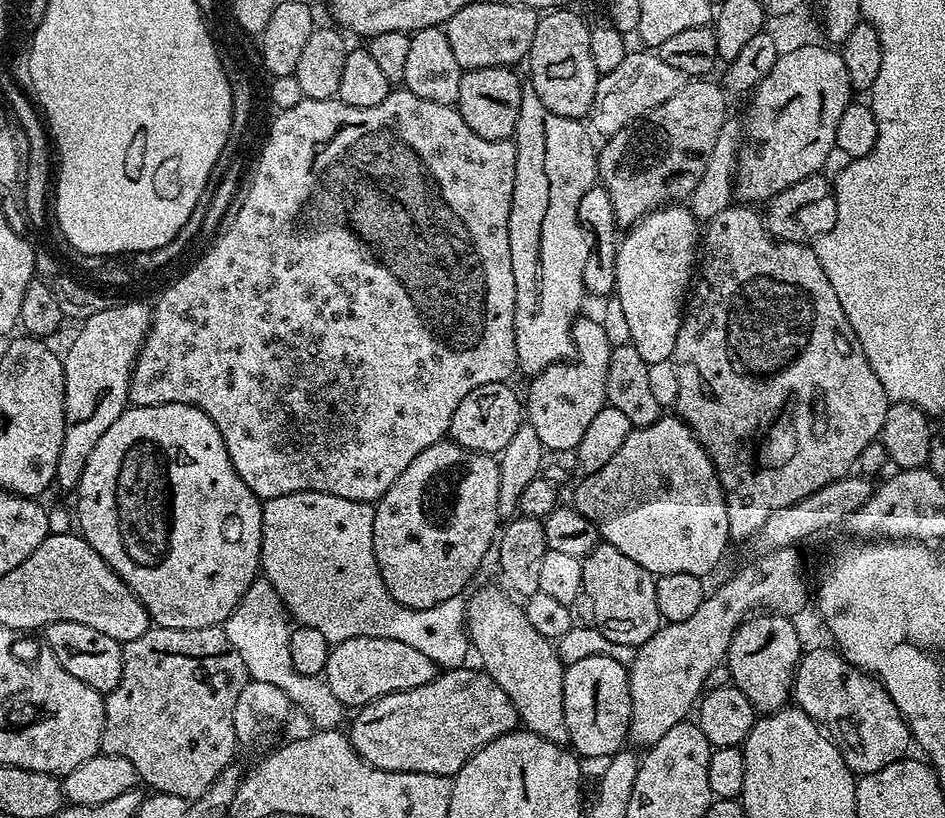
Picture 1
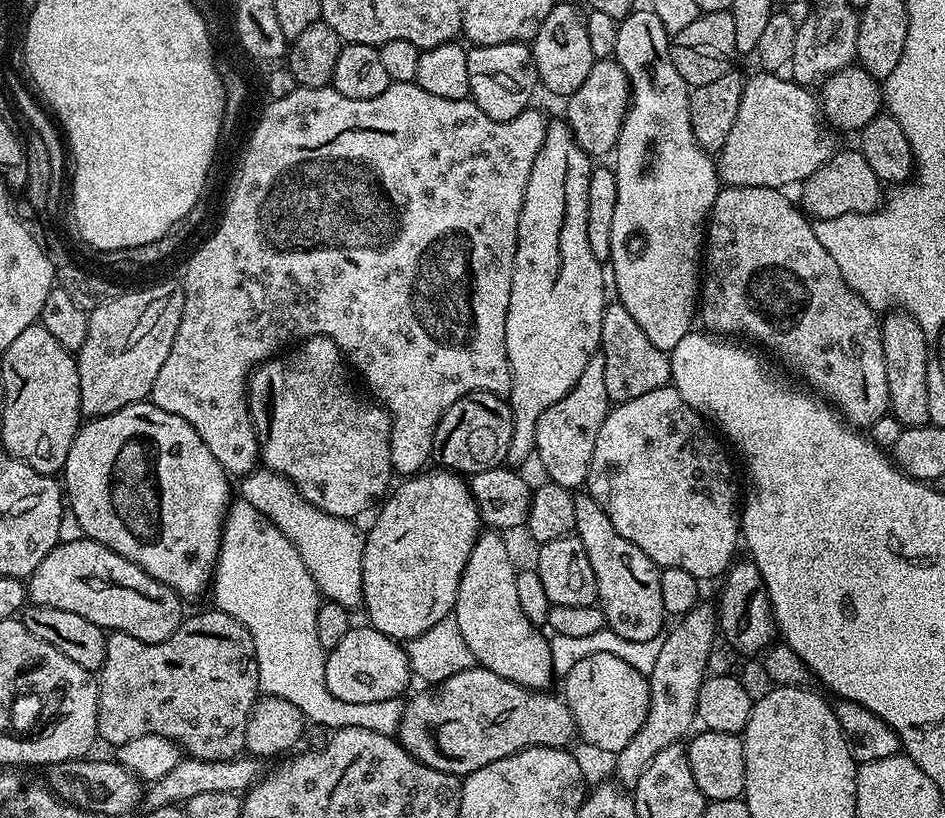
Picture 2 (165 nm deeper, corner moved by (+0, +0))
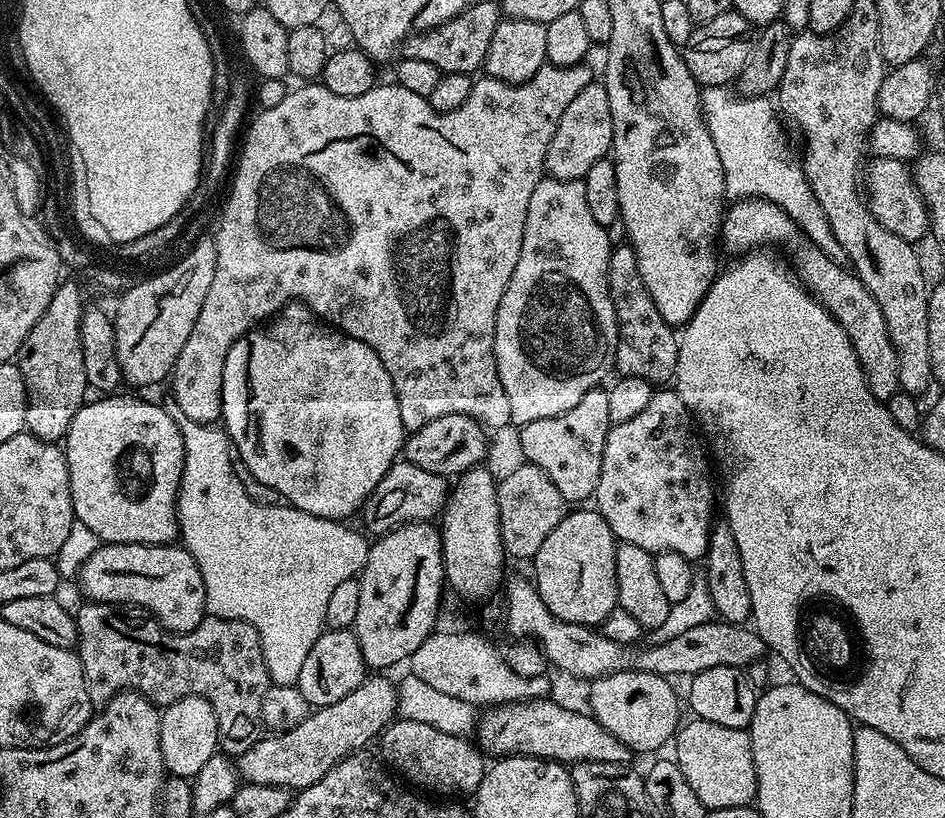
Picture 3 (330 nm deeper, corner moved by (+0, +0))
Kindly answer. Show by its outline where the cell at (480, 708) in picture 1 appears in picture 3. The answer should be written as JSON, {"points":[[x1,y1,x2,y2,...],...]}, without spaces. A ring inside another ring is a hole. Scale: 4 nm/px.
{"points":[[552,698,518,700,514,704,497,704,479,717,479,747,493,757,538,756,541,760,554,760,558,764,571,766,582,760,606,762,607,764,631,765,634,753,626,742,618,742,606,726,602,726,587,711,575,712,564,704,555,704]]}

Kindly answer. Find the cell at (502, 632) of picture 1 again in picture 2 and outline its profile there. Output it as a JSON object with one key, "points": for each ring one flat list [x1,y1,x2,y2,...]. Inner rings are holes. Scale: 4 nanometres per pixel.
{"points":[[481,531,470,558,466,558,454,609,458,630,462,630,462,638,466,638,466,646,470,646,472,659,479,667,523,688,544,690,554,680,550,640,522,614,516,581,518,568,512,565,512,556,500,538,499,531]]}

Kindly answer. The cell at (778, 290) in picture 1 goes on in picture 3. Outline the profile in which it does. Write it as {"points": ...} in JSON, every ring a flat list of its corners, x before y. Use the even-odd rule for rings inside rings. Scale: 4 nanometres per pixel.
{"points":[[760,197,737,200,731,203,724,213,719,239,722,241,723,251,725,248,728,252,736,252,735,254,764,250,772,246,768,244,781,244,782,247,789,248,792,251,791,263,801,284,840,323,842,330,846,330,858,354,858,362,862,366,864,376,868,379,872,396,887,402,895,392,901,391,898,354,890,342,882,306,878,306,874,294,866,290,866,286,857,278,855,272,849,270,843,263,840,265,836,258,805,238,800,227,790,218,790,214,786,214,786,210]]}

